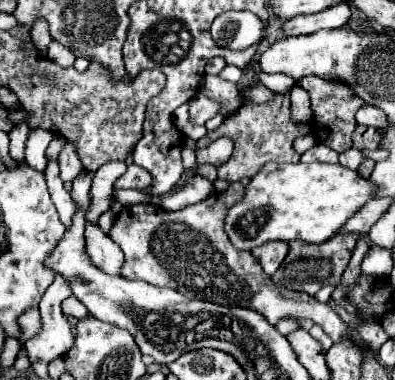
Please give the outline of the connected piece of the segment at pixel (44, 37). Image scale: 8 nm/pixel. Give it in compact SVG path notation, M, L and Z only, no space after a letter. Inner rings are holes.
M36 21L36 27L32 27L30 37L32 37L32 43L34 43L38 55L40 55L40 57L46 57L46 53L48 53L48 45L50 45L50 41L52 41L50 35L48 35L48 27L46 27L46 23L44 23L44 21Z

